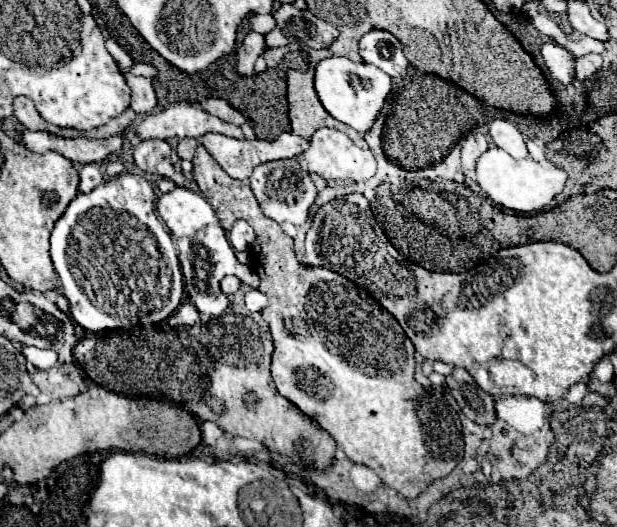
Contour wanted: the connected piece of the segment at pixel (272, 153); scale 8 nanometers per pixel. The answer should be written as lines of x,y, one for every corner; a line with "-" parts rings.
210,132
200,138
200,144
224,168
224,172
228,172
232,178
238,178
238,180
246,180
258,164
264,164
270,160
294,158
296,154
300,154
302,150
308,148
308,140
304,140
302,136
296,136
296,134
282,134
276,142
266,142
266,140
262,142
262,140
236,140
236,138
228,138
228,136

